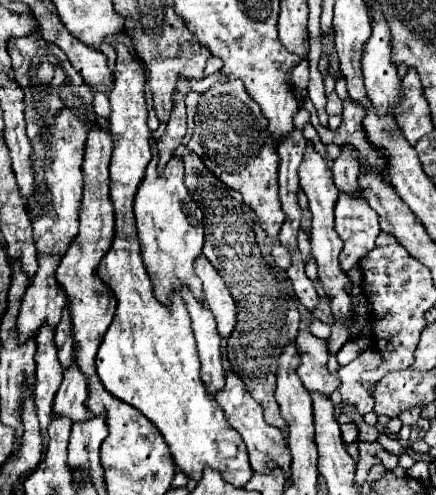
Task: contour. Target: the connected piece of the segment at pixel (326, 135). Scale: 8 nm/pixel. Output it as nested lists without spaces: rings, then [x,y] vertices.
[[[339,78],[335,91],[343,101],[343,124],[337,130],[329,130],[320,125],[317,110],[305,90],[299,91],[298,94],[300,107],[309,111],[310,123],[319,132],[319,136],[325,144],[337,144],[337,146],[353,144],[361,158],[369,161],[370,170],[385,170],[385,158],[381,158],[381,154],[377,154],[377,150],[373,150],[373,145],[369,144],[369,140],[365,136],[361,106],[353,106],[353,102],[349,102],[345,78]]]

